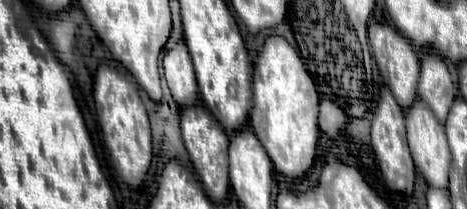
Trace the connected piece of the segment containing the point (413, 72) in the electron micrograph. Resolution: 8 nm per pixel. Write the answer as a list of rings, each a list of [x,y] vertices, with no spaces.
[[[371,22],[369,24],[369,46],[371,46],[373,58],[379,66],[379,74],[383,78],[383,82],[389,86],[389,90],[393,92],[397,104],[403,110],[411,108],[411,104],[417,100],[417,80],[419,80],[419,60],[413,52],[411,42],[407,38],[403,38],[393,26]]]

